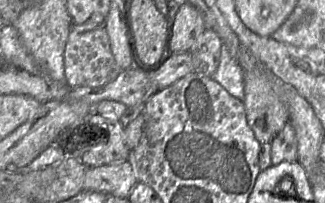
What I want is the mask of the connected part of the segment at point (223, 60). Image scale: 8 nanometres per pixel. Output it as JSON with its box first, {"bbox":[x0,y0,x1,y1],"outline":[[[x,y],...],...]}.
{"bbox":[210,42,244,100],"outline":[[[223,42],[218,68],[210,78],[219,83],[233,97],[244,100],[244,70],[229,54],[228,48]]]}

